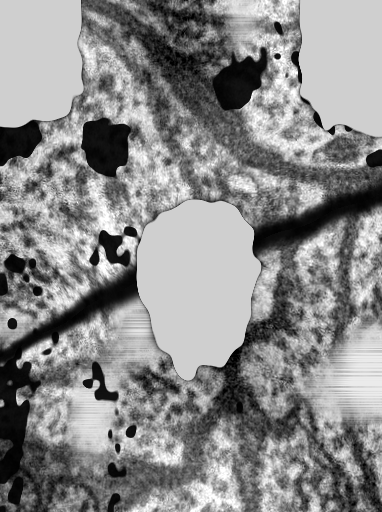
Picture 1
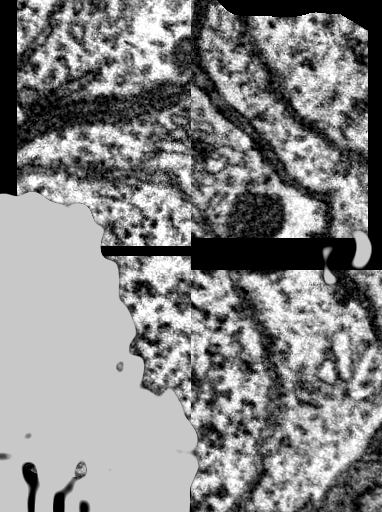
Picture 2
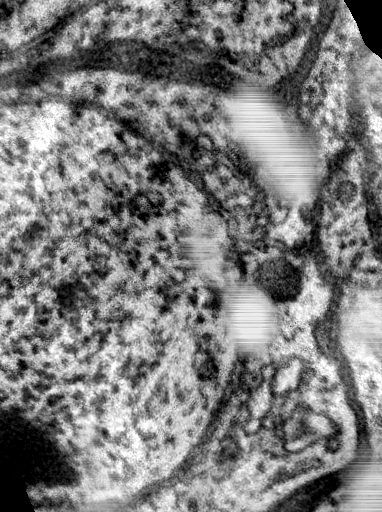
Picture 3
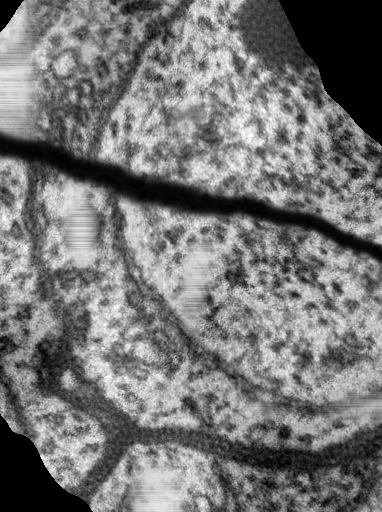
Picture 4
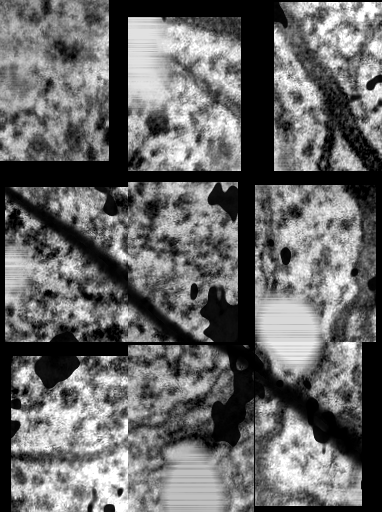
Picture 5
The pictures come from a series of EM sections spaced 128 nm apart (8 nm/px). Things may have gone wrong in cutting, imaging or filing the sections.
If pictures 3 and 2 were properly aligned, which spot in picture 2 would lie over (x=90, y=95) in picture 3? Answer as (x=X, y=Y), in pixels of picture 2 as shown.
(x=48, y=142)

